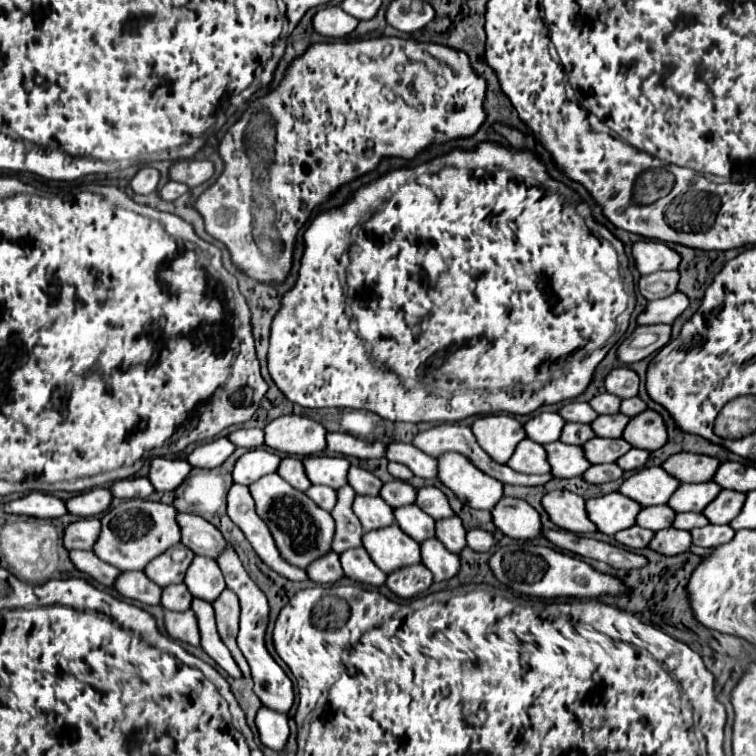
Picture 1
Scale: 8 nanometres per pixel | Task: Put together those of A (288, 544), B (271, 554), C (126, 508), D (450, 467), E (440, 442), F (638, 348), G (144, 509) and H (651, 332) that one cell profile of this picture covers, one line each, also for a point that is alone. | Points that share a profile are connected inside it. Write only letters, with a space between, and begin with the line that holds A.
A
B
C G
D
E
F H

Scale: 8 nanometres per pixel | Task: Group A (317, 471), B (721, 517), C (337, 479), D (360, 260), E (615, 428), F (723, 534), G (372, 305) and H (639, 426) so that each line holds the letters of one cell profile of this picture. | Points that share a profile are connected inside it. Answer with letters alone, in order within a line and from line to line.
A C
B
D G
E
F
H

